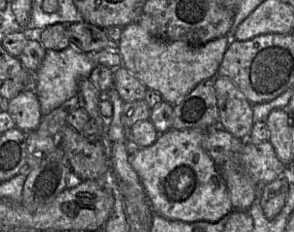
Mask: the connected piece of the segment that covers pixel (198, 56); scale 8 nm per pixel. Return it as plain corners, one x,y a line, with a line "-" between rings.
139,22
122,28
118,52
123,66
148,89
159,93
172,106
181,100
200,82
214,79
232,38
228,35
203,45
191,45
183,41
168,41
151,35

